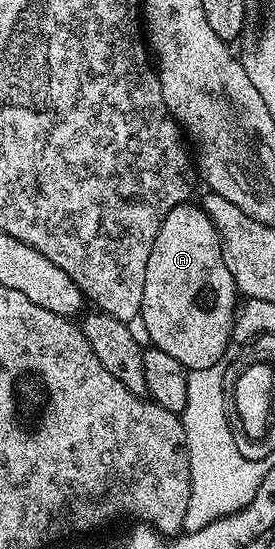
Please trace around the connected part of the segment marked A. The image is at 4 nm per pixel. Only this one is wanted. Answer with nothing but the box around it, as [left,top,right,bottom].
[139,202,239,372]

